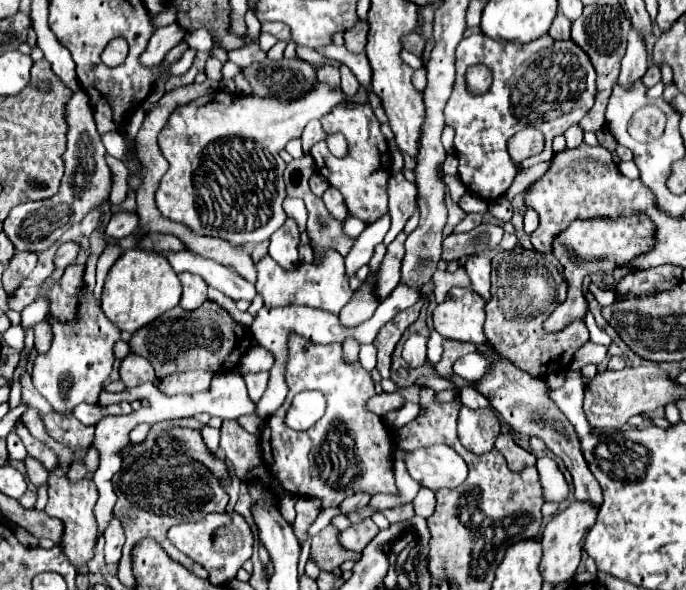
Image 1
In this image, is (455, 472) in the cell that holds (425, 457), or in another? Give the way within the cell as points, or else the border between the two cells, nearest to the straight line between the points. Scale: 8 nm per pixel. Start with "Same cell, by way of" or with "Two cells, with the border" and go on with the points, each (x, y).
Same cell, by way of (440, 467)

